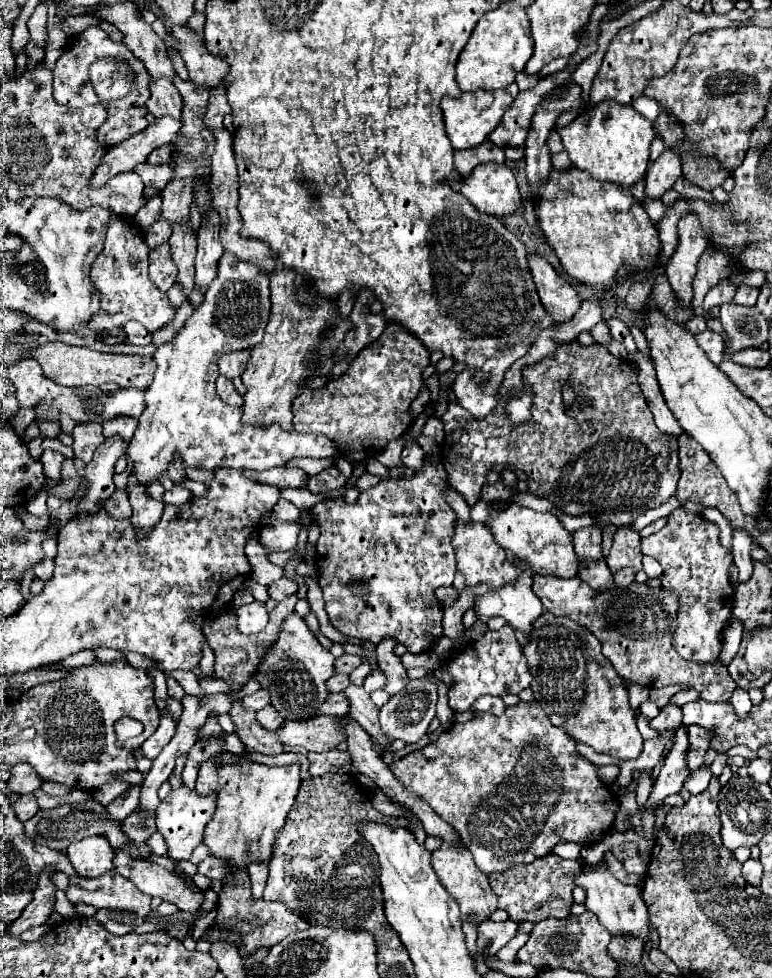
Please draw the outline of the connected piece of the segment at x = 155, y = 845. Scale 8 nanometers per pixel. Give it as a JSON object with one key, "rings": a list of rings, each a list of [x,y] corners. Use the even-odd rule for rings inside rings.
{"rings":[[[156,831],[154,835],[150,835],[150,839],[148,839],[148,843],[150,843],[150,847],[152,847],[152,851],[156,853],[156,855],[164,855],[164,857],[168,857],[168,849],[166,849],[166,843],[164,843],[164,839],[162,839],[162,835]]]}

